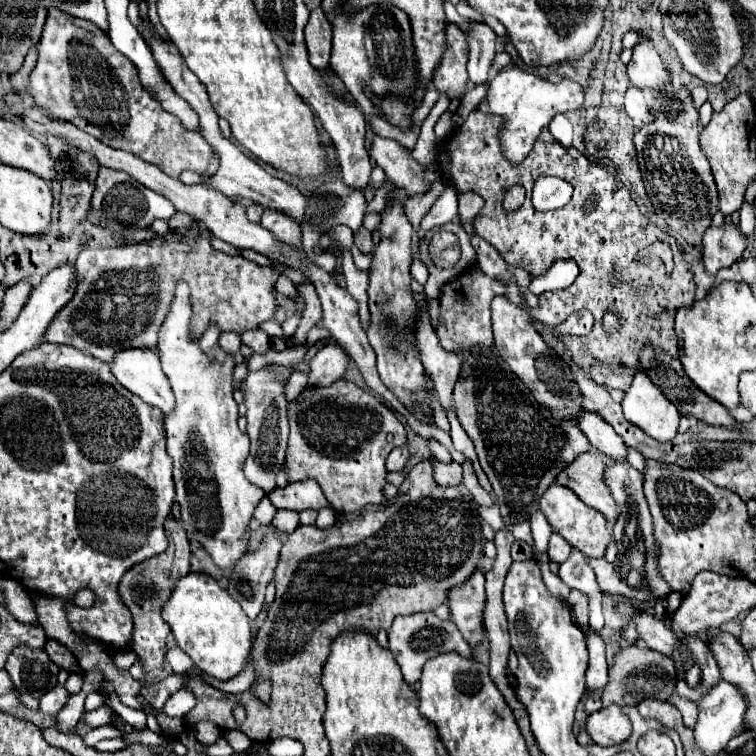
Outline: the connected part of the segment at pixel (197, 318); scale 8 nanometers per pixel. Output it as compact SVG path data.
M207 228L199 238L189 238L171 230L165 236L155 236L151 240L143 240L137 244L83 250L77 256L75 268L77 268L77 292L71 298L71 302L61 310L61 314L57 314L53 326L49 326L45 342L69 344L109 364L115 360L115 354L121 350L157 348L157 334L161 324L165 322L165 316L169 314L177 282L185 282L191 286L191 308L193 308L193 318L189 324L191 340L199 340L205 334L205 330L213 324L217 324L221 332L243 334L251 328L257 328L259 322L271 320L279 308L277 288L275 288L279 274L265 266L249 266L247 258L233 258L229 254L215 250L209 242Z

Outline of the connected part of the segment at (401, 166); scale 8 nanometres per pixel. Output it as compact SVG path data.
M373 134L373 144L369 148L369 156L381 166L387 174L387 178L397 186L407 190L407 194L421 194L427 190L427 184L435 182L439 178L437 164L423 170L411 152L401 146L395 140L385 140L377 134Z

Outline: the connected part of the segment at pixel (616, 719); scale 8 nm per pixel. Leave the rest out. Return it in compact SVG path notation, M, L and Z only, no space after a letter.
M607 706L587 716L585 730L589 732L595 744L613 746L617 742L623 742L623 738L631 734L631 722L623 708Z

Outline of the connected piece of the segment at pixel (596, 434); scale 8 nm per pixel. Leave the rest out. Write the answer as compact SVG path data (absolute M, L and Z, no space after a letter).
M581 410L581 414L577 414L577 428L599 452L603 452L609 458L625 460L625 442L597 412Z

